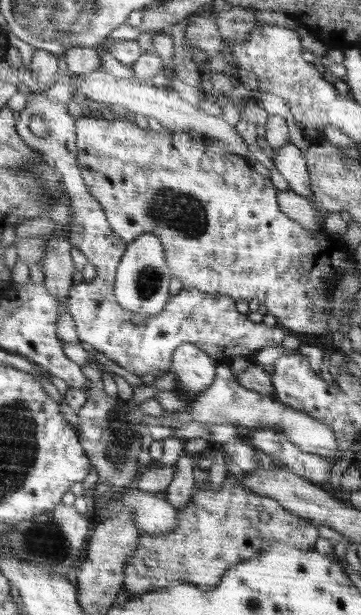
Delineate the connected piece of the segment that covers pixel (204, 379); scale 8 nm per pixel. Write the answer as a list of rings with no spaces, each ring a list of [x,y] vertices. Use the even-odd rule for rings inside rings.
[[[180,344],[172,356],[171,371],[177,379],[177,391],[188,400],[199,395],[216,379],[215,358],[196,344]]]

